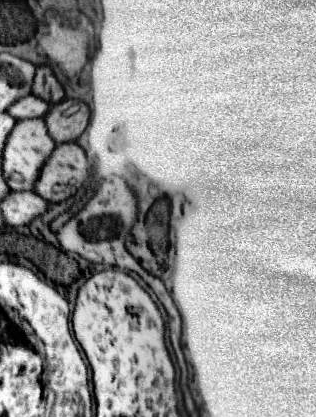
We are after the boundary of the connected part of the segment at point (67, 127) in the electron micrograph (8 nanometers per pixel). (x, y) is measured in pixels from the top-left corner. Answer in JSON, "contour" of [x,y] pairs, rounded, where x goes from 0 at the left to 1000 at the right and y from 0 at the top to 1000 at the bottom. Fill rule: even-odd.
{"contour":[[[196,240],[184,249],[171,249],[146,278],[139,278],[139,293],[146,293],[146,307],[165,326],[165,336],[177,336],[177,345],[196,345],[196,341],[228,341],[241,336],[266,307],[278,302],[278,283],[285,283],[285,264],[278,254],[259,245],[253,249],[253,264],[228,278],[196,278],[196,269],[222,254],[247,249],[247,240]]]}

